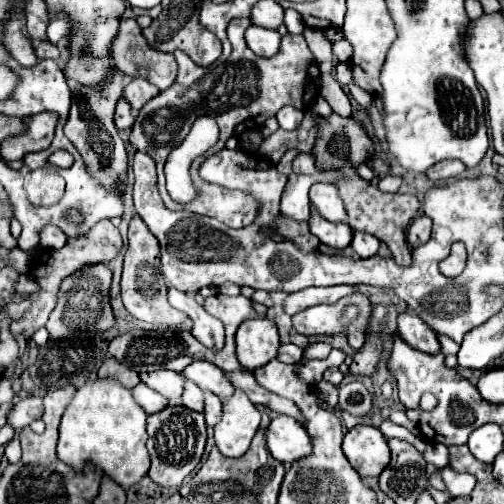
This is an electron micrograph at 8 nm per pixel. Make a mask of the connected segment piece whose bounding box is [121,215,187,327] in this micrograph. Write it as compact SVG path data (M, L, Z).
M137 215L129 225L129 247L125 251L125 265L123 265L123 277L121 277L121 299L125 309L135 319L151 325L179 327L187 319L185 313L173 309L167 303L167 283L163 275L159 275L159 243Z

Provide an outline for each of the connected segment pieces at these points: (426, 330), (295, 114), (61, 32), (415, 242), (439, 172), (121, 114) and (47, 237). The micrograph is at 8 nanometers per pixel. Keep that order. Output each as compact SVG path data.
M401 313L397 321L399 321L399 337L403 341L407 341L407 345L411 345L413 349L423 351L427 355L441 353L437 333L423 319L409 315L409 313Z
M287 105L287 107L283 107L275 117L277 117L281 129L293 131L293 129L299 127L299 123L301 123L301 119L303 119L303 111L299 111L299 109Z
M65 17L65 19L53 19L53 21L49 23L47 35L49 35L49 41L57 43L59 39L71 35L73 31L75 31L75 25L73 25L71 21L67 21L67 17Z
M421 215L411 223L409 233L407 233L407 241L409 241L411 247L425 245L429 241L429 233L431 233L431 219Z
M439 161L433 169L427 169L425 177L435 183L443 183L447 179L457 179L463 173L465 173L465 165L461 161Z
M119 99L117 111L115 111L115 125L117 125L117 129L127 129L127 127L133 125L133 121L135 121L135 117L131 113L131 105L127 105L125 99Z
M49 225L41 231L41 241L39 243L47 249L61 249L67 243L67 237L61 233L61 229Z

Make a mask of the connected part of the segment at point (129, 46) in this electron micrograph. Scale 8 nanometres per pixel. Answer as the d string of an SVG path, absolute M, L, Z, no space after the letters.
M121 19L119 33L113 39L109 47L109 57L113 61L113 67L123 71L129 77L145 77L161 91L175 83L177 79L177 61L172 53L163 53L151 48L142 33L142 28L137 25L135 19Z

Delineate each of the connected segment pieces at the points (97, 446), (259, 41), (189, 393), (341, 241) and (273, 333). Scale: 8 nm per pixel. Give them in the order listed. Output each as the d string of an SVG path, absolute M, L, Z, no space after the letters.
M115 379L87 381L77 389L75 397L67 405L61 425L57 455L67 465L81 469L85 461L91 461L105 475L117 481L123 489L139 483L149 471L149 453L145 447L147 413L135 403L131 391Z
M249 25L247 33L245 33L245 41L255 55L273 57L279 51L281 35L271 29L259 29L257 25Z
M191 381L185 383L183 405L187 409L193 409L193 411L203 411L203 391L195 383L191 383Z
M311 207L309 229L323 245L327 245L331 249L345 249L353 237L353 231L347 223L331 223L331 221L319 217L319 213L315 213L315 207Z
M251 319L243 321L237 329L237 357L239 363L245 365L245 369L253 371L261 365L269 363L279 347L279 333L277 325L267 319Z

